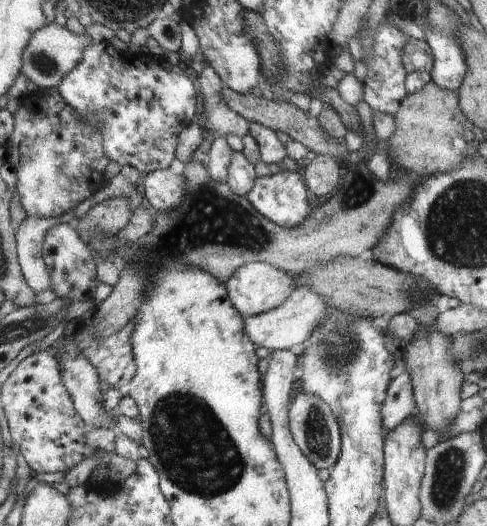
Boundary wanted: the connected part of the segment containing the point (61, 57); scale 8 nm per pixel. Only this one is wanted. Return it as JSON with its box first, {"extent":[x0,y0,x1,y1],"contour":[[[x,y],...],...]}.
{"extent":[23,22,93,89],"contour":[[[57,22],[48,24],[46,27],[37,31],[31,44],[27,46],[24,58],[23,73],[29,80],[35,82],[39,89],[59,89],[63,84],[63,79],[81,64],[87,46],[93,44],[93,40],[87,33],[79,36],[71,32],[66,25],[61,26]]]}

